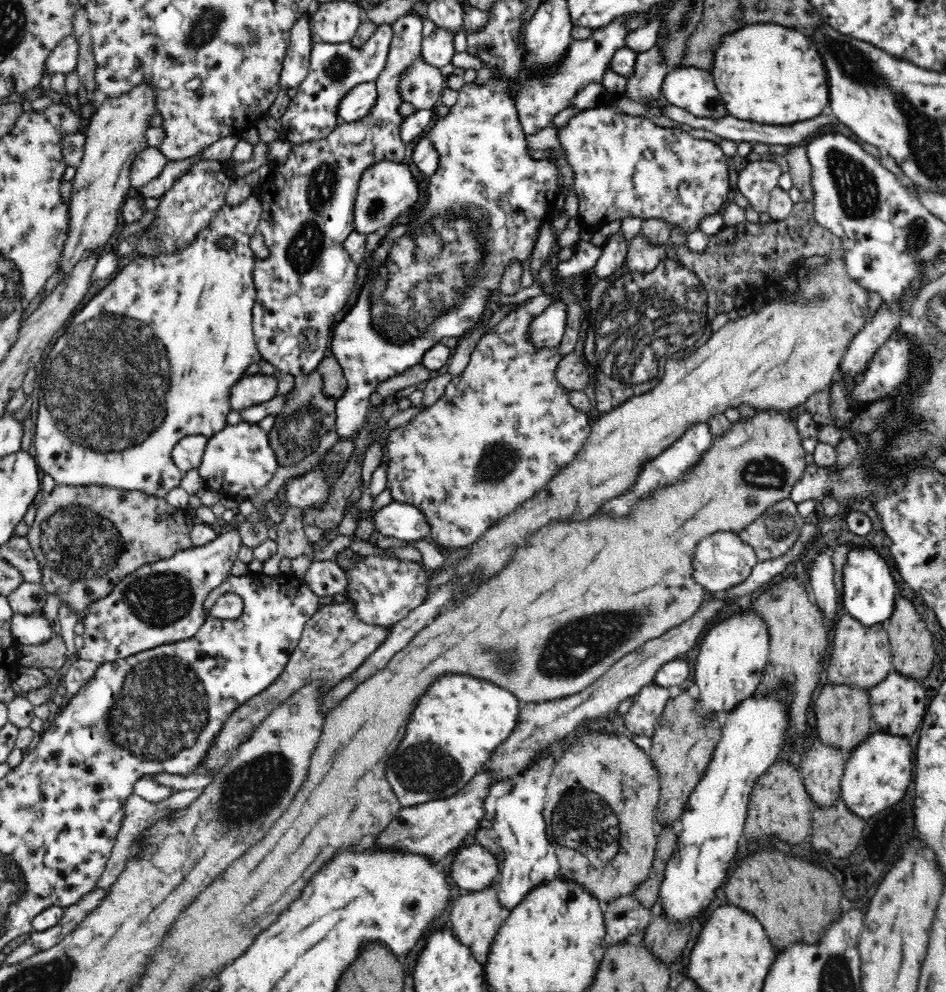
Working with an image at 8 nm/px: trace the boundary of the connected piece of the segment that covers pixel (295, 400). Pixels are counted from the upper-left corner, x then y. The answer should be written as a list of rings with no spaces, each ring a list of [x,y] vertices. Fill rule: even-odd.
[[[315,370],[310,374],[295,377],[294,388],[287,394],[286,404],[273,416],[274,424],[271,430],[266,432],[278,467],[295,465],[312,454],[318,447],[320,438],[335,426],[336,416],[335,398],[324,394],[321,376]]]

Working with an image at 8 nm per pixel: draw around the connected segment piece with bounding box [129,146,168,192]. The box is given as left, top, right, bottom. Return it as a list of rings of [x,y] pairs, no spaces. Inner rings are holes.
[[[146,147],[141,150],[132,166],[130,167],[129,177],[133,191],[137,191],[141,186],[156,178],[166,166],[167,158],[157,148]]]

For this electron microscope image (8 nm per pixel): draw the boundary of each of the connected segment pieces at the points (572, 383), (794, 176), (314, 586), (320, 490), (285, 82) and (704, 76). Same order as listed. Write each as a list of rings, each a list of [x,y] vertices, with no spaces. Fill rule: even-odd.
[[[574,353],[564,355],[555,366],[554,378],[568,391],[582,390],[594,371]]]
[[[800,144],[792,145],[783,156],[788,165],[788,173],[791,176],[793,187],[801,192],[803,200],[811,201],[813,199],[813,192],[809,186],[811,168],[805,147]]]
[[[330,560],[310,562],[302,580],[318,597],[342,595],[346,590],[343,568]]]
[[[318,464],[310,473],[297,476],[284,483],[284,500],[289,505],[308,509],[321,507],[327,502],[332,485],[326,485],[324,471]]]
[[[306,15],[291,28],[290,45],[279,76],[283,90],[297,88],[307,77],[311,56],[311,32],[308,24],[309,18]]]
[[[686,66],[670,71],[662,82],[662,94],[667,102],[697,118],[728,116],[711,71]]]

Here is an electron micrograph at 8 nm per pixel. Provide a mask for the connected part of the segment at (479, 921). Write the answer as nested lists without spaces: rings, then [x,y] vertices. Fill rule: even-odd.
[[[490,883],[483,889],[477,891],[466,891],[460,894],[458,898],[452,902],[450,908],[450,924],[454,929],[456,937],[472,950],[472,955],[476,957],[483,966],[488,962],[488,955],[491,951],[492,942],[496,932],[499,932],[500,925],[509,915],[511,910],[500,903],[498,891],[495,883]]]

